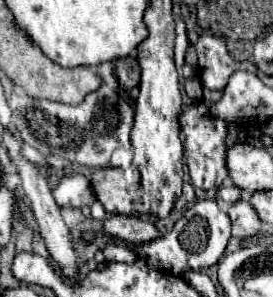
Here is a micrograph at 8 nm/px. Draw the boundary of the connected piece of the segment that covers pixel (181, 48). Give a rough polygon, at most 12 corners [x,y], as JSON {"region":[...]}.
{"region":[[177,19],[175,63],[181,69],[189,41],[185,23]]}

